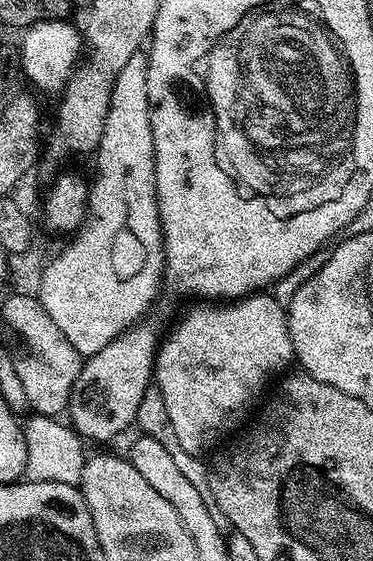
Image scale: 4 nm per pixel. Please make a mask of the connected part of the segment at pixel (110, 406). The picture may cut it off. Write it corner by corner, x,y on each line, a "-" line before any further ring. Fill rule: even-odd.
137,324
125,334
120,334
102,352
87,355
83,359
78,376
72,385
68,401
67,417
81,439
92,442
108,442
116,438
129,425
135,423
138,404
154,382
154,367
158,349
158,334
152,326

